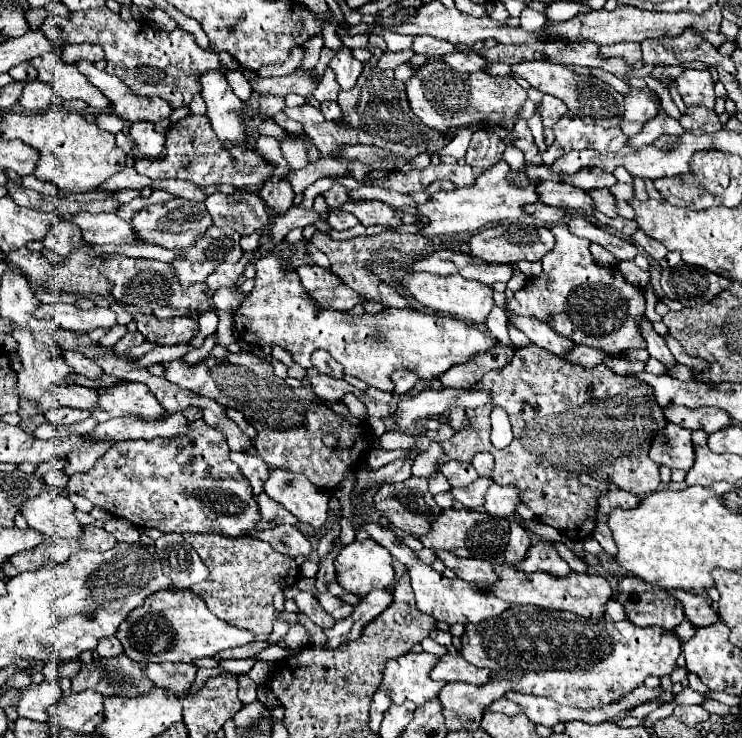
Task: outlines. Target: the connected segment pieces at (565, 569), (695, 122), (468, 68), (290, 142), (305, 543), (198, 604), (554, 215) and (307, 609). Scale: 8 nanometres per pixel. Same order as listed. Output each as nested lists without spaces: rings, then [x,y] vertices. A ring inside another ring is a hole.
[[[536,542],[534,546],[530,546],[530,550],[526,552],[526,556],[514,564],[516,570],[520,572],[546,572],[546,574],[552,574],[556,578],[566,578],[572,570],[568,566],[566,560],[560,558],[560,554],[556,552],[556,548],[550,544],[550,542]]]
[[[688,108],[688,112],[680,118],[680,124],[686,128],[686,130],[690,130],[690,128],[700,128],[700,130],[704,130],[704,132],[716,132],[716,130],[720,130],[720,128],[724,128],[726,124],[722,124],[720,122],[720,118],[718,118],[718,114],[714,112],[714,110],[708,110],[708,108]]]
[[[454,52],[454,54],[444,54],[444,56],[440,56],[440,60],[444,62],[444,64],[448,64],[450,68],[454,68],[456,72],[474,72],[474,70],[482,70],[488,62],[482,58],[482,56],[478,56],[478,54],[464,54],[464,52]]]
[[[288,134],[288,138],[282,140],[280,148],[292,170],[300,170],[310,162],[308,144],[310,140],[304,134]]]
[[[288,524],[276,526],[272,530],[256,530],[256,532],[250,532],[250,536],[266,540],[276,552],[286,554],[290,558],[296,558],[296,556],[308,558],[312,552],[312,542],[298,528]]]
[[[160,590],[150,594],[146,602],[130,612],[130,618],[118,628],[116,638],[124,646],[124,654],[134,662],[194,662],[204,656],[214,656],[220,650],[244,646],[254,642],[254,634],[244,628],[236,628],[220,618],[216,618],[204,604],[204,600],[194,590]]]
[[[542,202],[526,204],[526,206],[524,206],[524,210],[526,210],[526,214],[530,214],[530,216],[534,216],[534,218],[542,220],[542,222],[550,222],[550,224],[556,224],[556,222],[564,220],[564,218],[566,218],[566,214],[568,214],[568,210],[564,210],[564,208],[546,206],[546,204],[542,204]]]
[[[300,592],[300,594],[294,598],[294,602],[298,604],[300,612],[306,614],[316,626],[320,626],[320,628],[324,628],[324,630],[334,626],[336,620],[330,618],[330,614],[326,614],[326,612],[322,610],[322,606],[318,604],[318,600],[316,600],[314,594],[310,594],[310,592]]]

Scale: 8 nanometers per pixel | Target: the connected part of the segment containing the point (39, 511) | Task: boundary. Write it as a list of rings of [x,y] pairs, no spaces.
[[[52,490],[26,500],[20,506],[20,514],[28,520],[30,528],[36,528],[52,538],[80,538],[82,534],[80,522],[74,518],[74,504]]]

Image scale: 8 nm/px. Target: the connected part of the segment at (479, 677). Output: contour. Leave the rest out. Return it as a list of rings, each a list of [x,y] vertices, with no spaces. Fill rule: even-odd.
[[[444,654],[430,672],[434,680],[444,680],[444,682],[470,682],[470,684],[486,684],[490,682],[490,670],[486,668],[476,668],[470,662],[466,662],[460,654],[458,656],[448,656]]]

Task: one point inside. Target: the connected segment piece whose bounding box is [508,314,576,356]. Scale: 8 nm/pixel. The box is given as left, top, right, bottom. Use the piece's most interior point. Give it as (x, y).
(540, 334)

